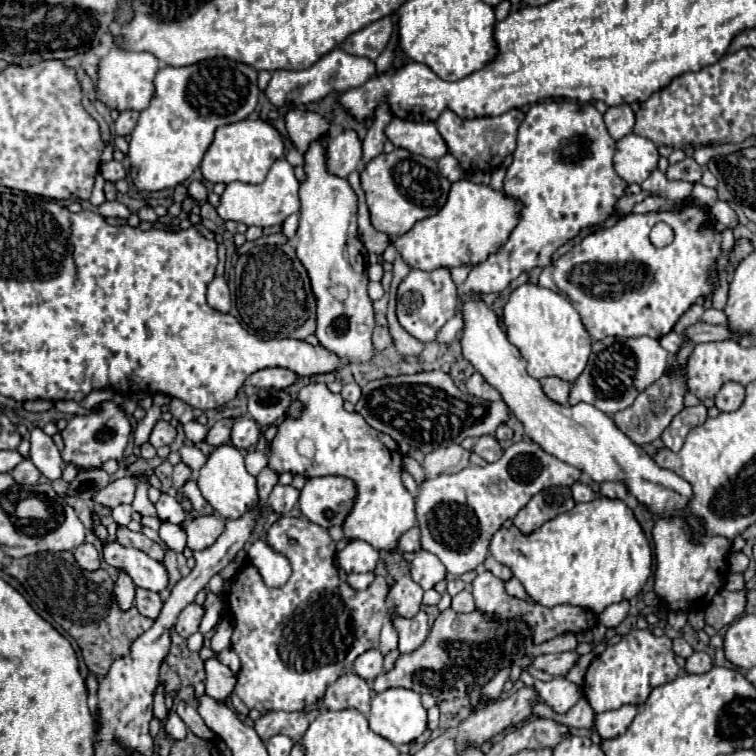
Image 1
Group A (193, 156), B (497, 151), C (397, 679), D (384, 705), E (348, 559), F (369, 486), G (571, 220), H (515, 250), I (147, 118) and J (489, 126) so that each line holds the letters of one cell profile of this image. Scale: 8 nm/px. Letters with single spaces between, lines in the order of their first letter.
A I
B J
C
D
E
F
G H

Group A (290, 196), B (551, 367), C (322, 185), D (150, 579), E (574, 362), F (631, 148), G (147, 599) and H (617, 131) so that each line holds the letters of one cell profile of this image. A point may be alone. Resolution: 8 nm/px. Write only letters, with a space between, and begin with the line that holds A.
A
B E
C
D
F
G
H

